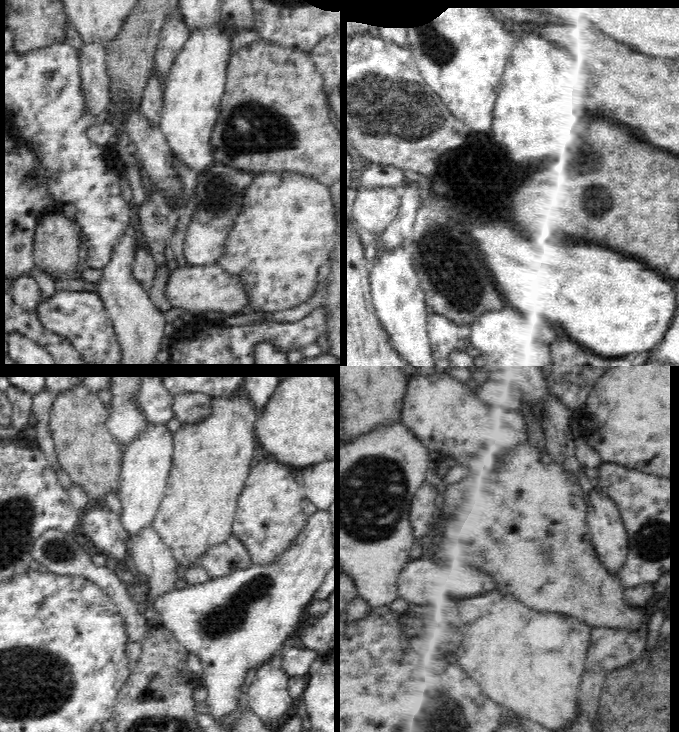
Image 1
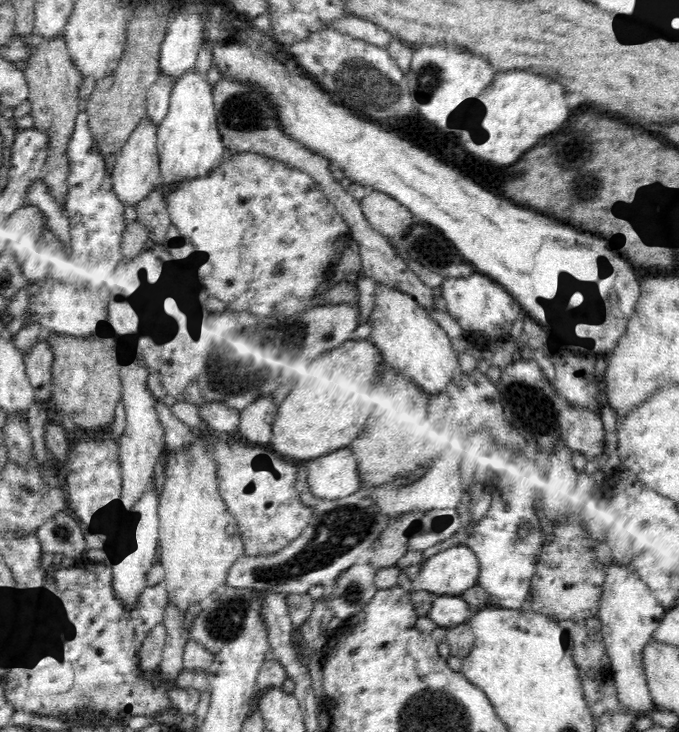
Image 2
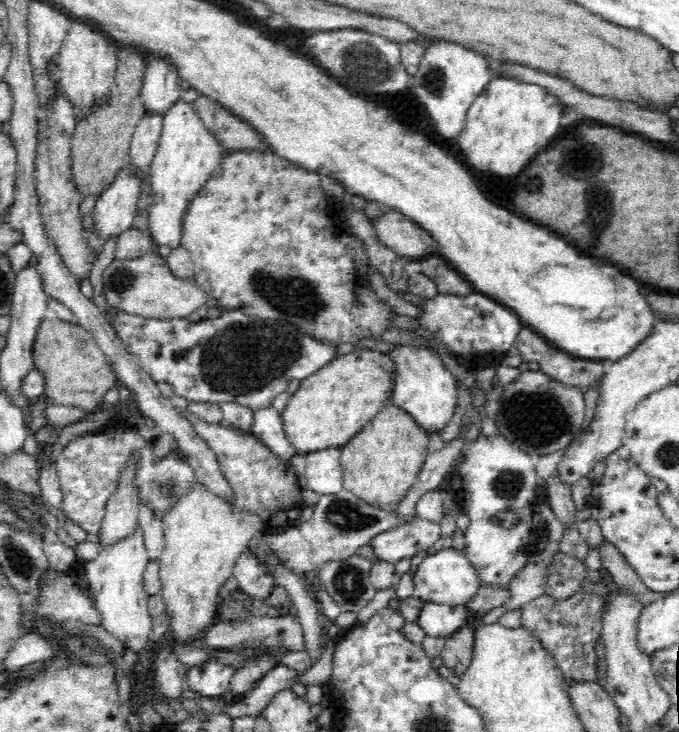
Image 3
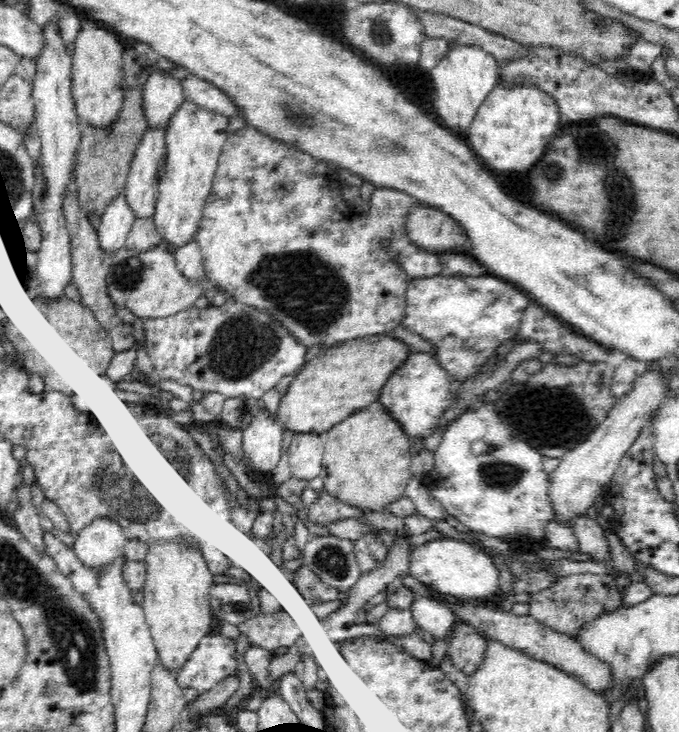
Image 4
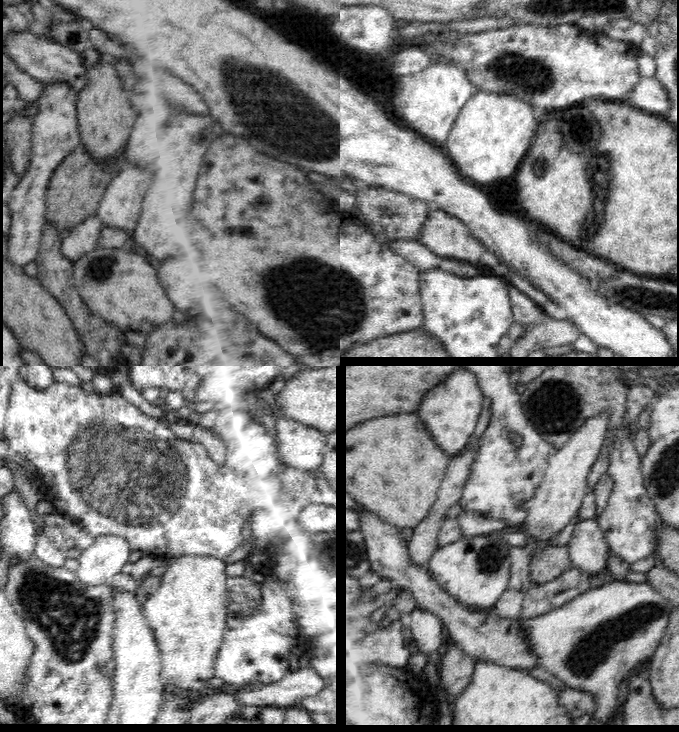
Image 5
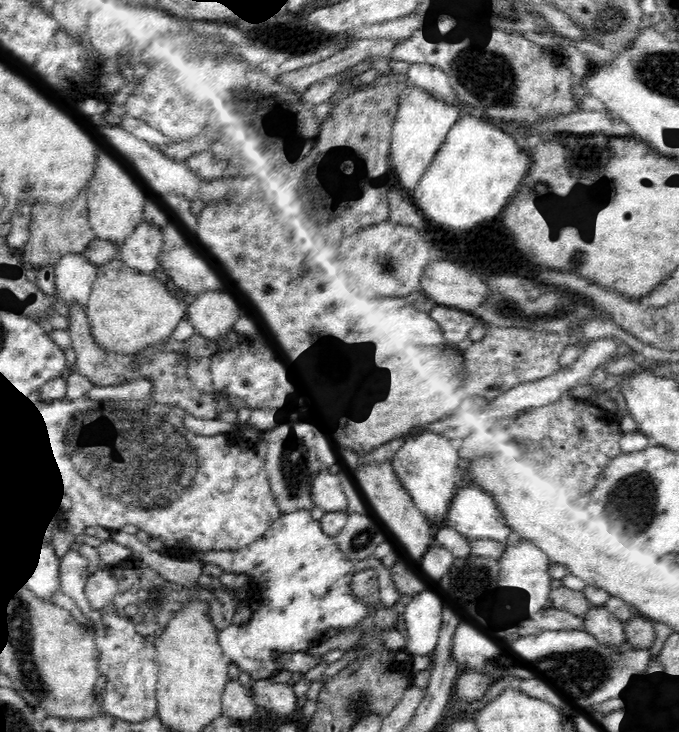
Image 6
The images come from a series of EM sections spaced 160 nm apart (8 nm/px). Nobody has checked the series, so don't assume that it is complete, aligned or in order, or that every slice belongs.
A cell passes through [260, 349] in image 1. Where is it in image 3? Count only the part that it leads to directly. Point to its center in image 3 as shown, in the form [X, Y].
[268, 424]

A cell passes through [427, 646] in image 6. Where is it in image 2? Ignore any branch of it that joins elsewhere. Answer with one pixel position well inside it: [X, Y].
[449, 611]

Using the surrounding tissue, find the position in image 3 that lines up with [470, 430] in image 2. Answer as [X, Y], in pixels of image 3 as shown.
[457, 436]

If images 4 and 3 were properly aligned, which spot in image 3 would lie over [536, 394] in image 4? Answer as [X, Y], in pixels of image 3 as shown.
[529, 401]

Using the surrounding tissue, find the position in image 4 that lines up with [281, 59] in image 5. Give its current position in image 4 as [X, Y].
[304, 50]

